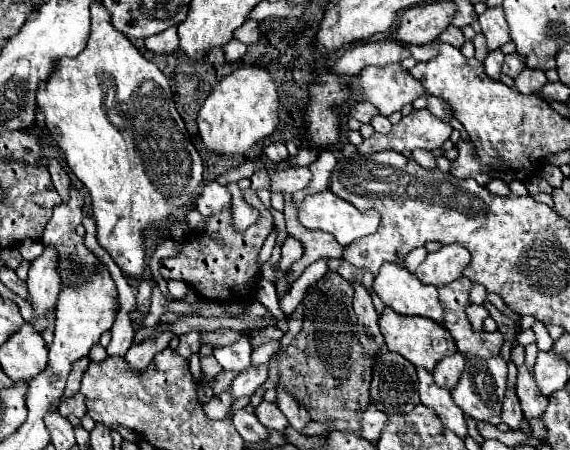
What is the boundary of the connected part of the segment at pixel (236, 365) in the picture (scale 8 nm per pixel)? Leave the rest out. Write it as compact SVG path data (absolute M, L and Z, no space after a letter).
M246 334L240 340L236 340L228 346L214 348L214 356L220 362L220 366L224 370L232 370L232 372L242 372L252 364L250 362L250 352L252 352L252 348L250 348L250 342L248 342Z

